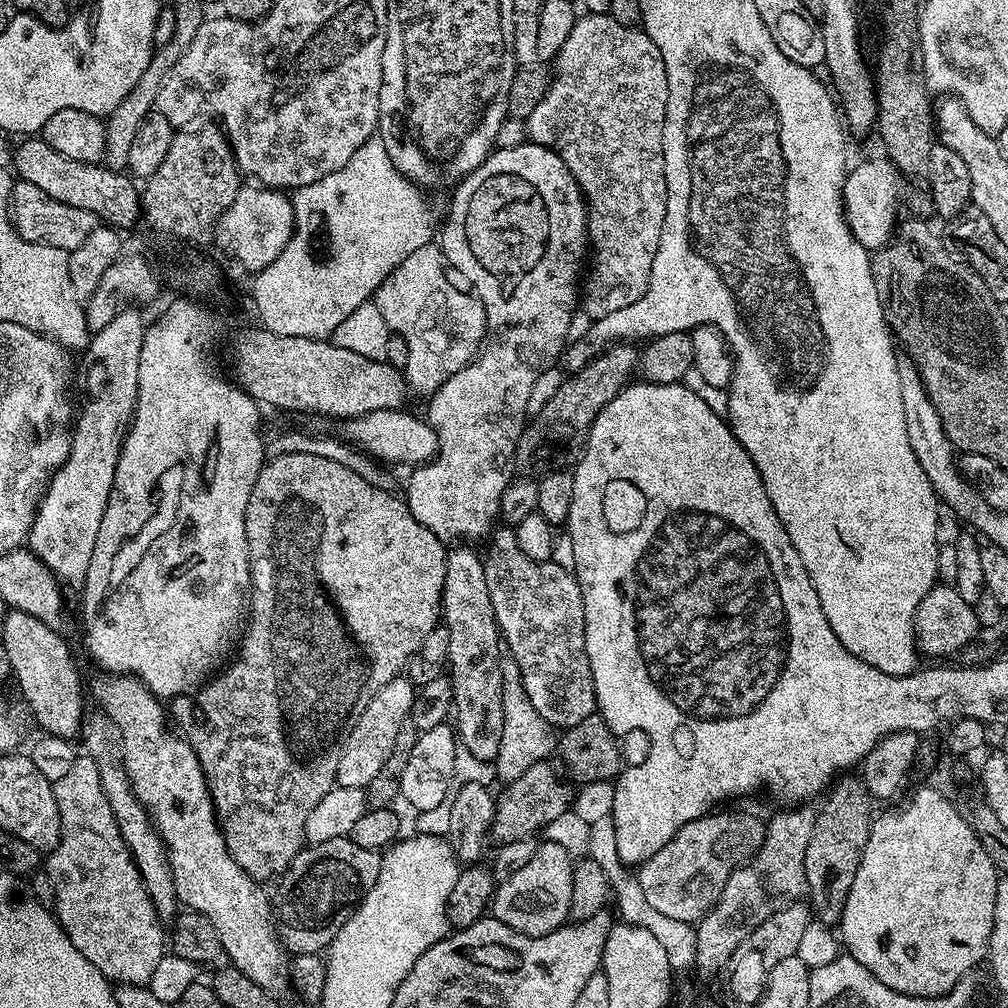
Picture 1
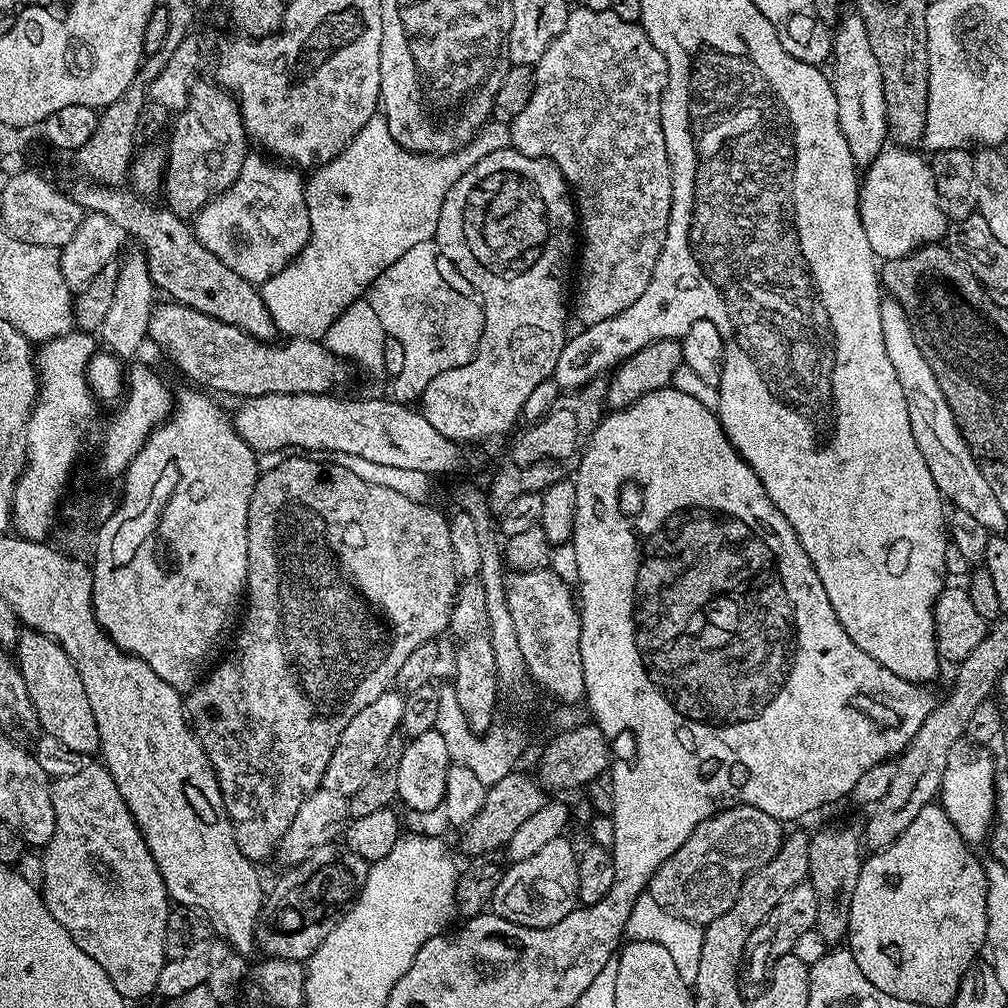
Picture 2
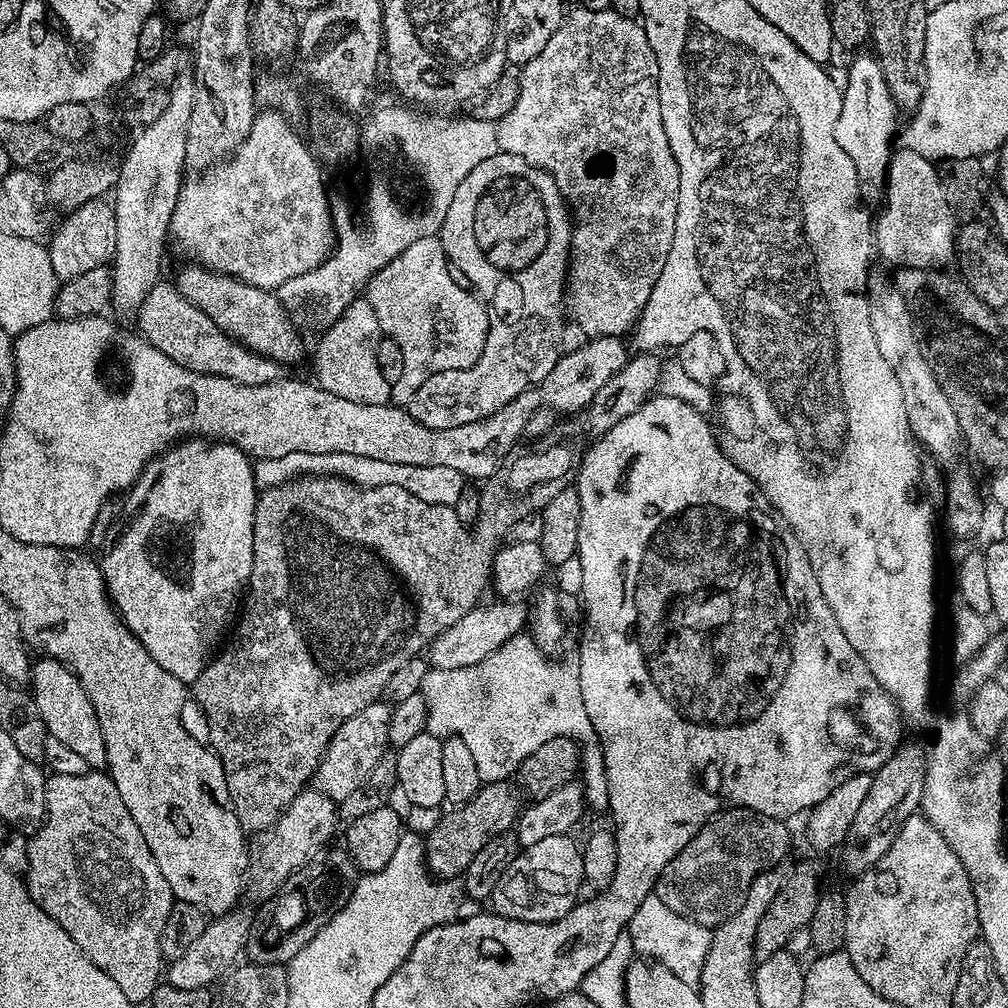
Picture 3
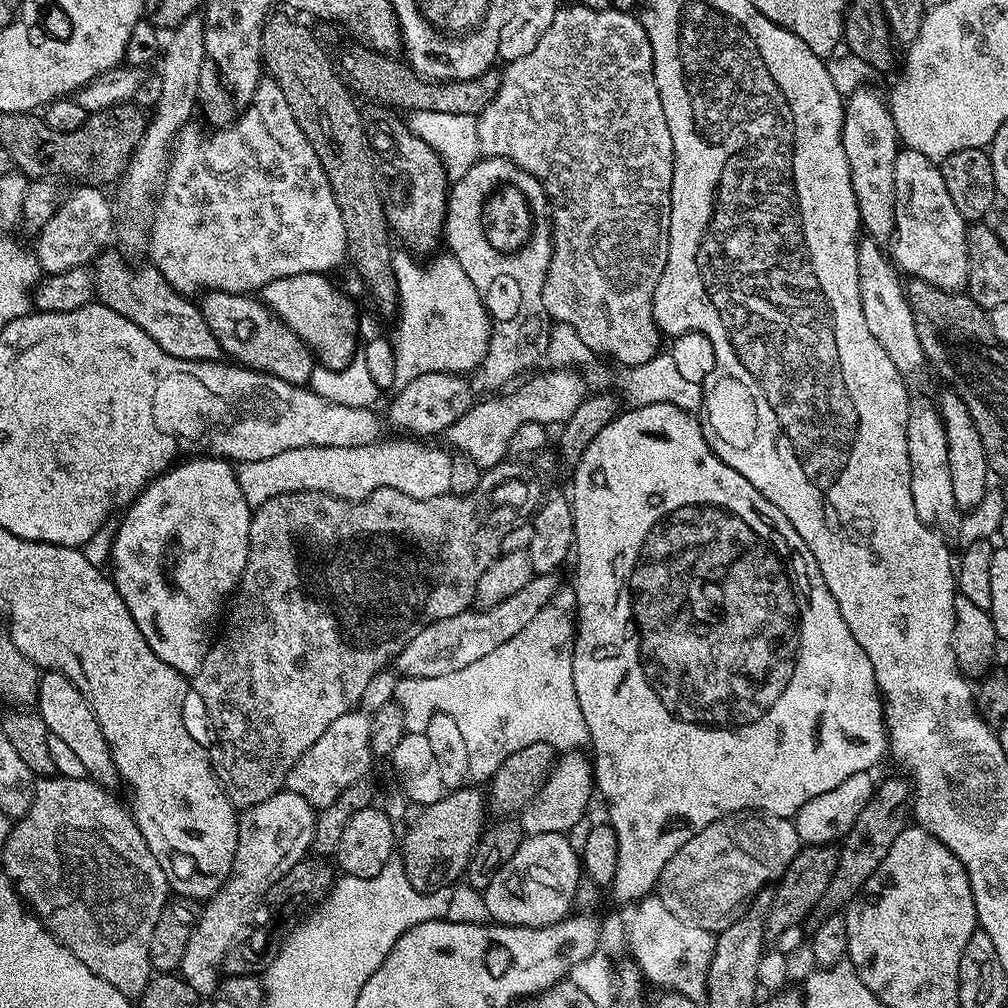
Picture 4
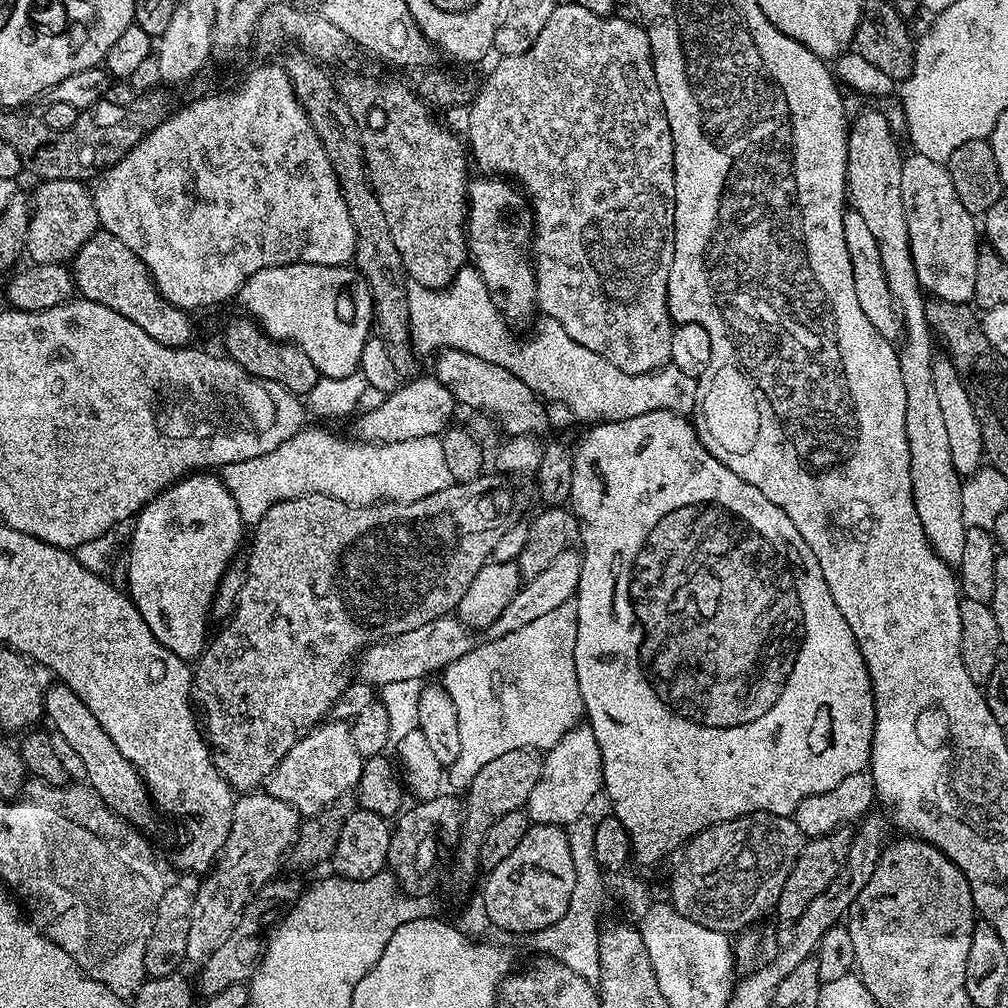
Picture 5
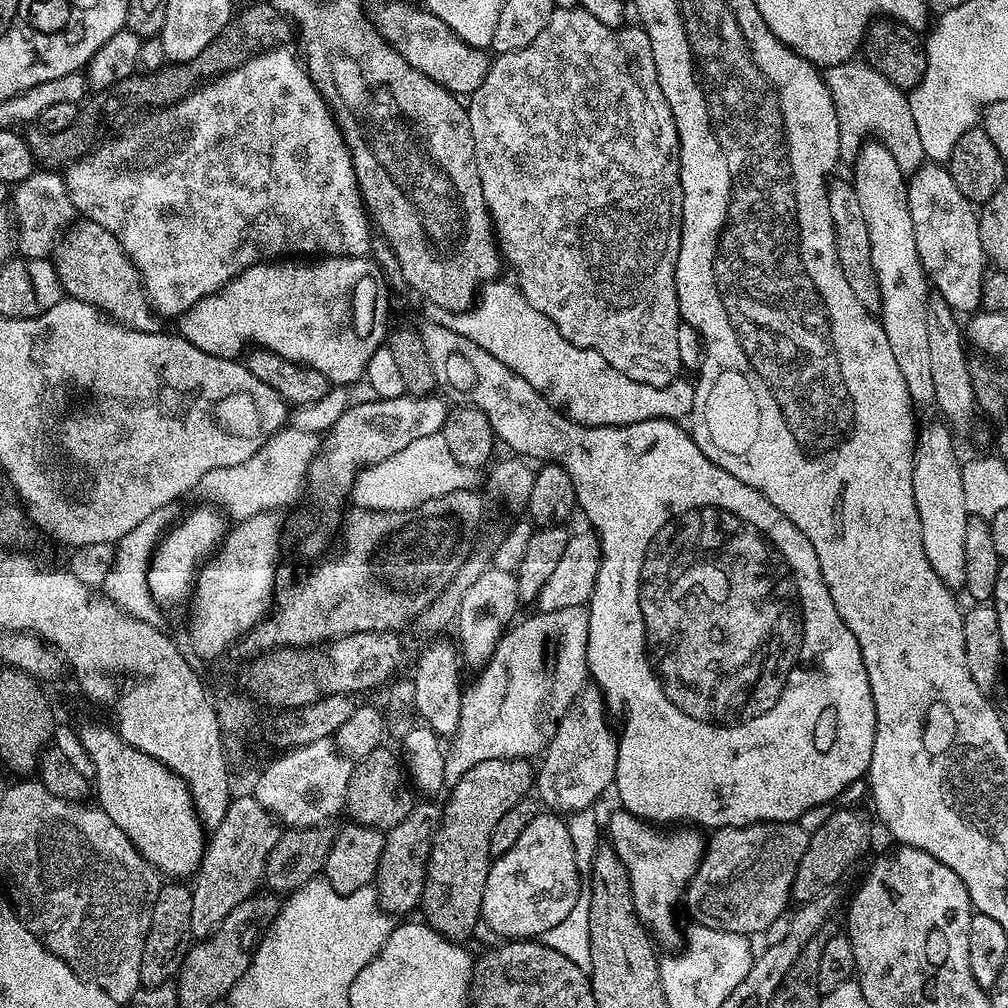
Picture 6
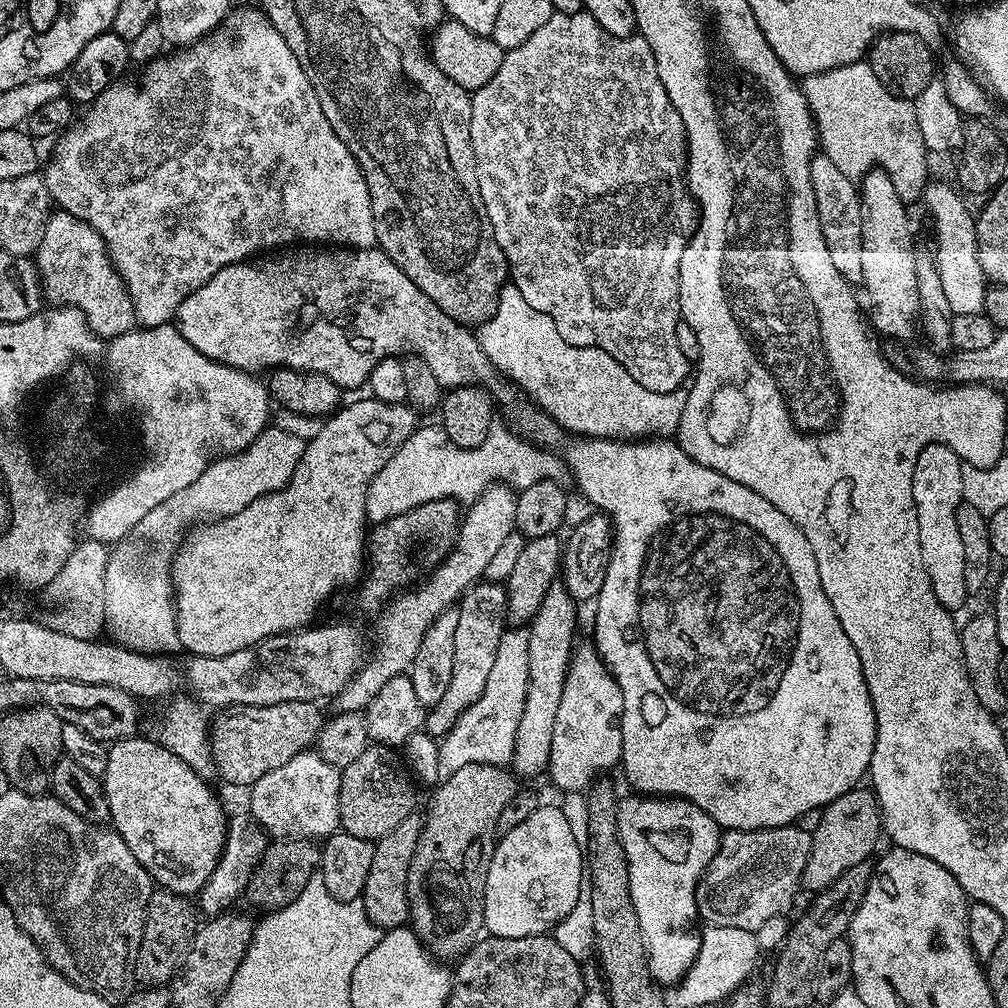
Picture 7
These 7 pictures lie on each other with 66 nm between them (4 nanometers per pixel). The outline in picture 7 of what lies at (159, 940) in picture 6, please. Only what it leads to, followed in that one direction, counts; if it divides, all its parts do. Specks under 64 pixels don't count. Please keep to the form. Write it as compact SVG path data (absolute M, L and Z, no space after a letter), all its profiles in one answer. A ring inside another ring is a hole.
M167 890L153 891L146 909L142 942L134 961L134 976L141 985L164 986L176 975L196 933L196 916L197 909L189 897Z

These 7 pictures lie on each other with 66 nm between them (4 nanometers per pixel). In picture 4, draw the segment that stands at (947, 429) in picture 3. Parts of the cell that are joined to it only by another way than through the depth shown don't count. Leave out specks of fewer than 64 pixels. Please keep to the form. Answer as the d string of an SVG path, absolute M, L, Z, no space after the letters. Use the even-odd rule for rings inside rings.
M871 238L861 239L858 243L858 290L862 294L862 314L866 317L866 327L870 330L870 334L874 334L878 346L886 350L890 362L894 362L901 376L911 378L920 367L925 367L924 351L918 342L918 326L914 326L914 314L908 301L905 281L890 259L889 253L885 249L883 252L880 248L883 247Z

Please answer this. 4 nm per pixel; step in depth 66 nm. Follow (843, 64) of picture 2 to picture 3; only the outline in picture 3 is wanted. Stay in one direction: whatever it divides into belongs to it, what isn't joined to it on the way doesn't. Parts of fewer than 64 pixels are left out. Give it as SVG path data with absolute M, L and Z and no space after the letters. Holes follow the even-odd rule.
M875 55L856 56L848 68L848 77L842 80L842 110L838 110L838 122L834 126L834 138L838 138L838 146L846 150L850 162L854 162L854 170L858 170L858 186L865 201L879 201L884 195L888 183L888 163L892 161L894 143L892 135L897 135L896 115L898 109L892 101L890 90L886 86L886 78L882 74L882 66Z

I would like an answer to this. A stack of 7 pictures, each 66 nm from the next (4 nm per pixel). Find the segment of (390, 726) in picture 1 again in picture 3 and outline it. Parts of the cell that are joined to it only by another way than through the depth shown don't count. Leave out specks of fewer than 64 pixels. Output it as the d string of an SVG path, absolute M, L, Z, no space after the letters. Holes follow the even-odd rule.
M377 702L366 706L366 710L358 710L354 718L346 718L346 722L342 722L342 726L338 726L338 730L330 738L328 749L310 781L311 787L337 802L358 790L358 786L362 786L362 782L370 778L370 770L374 770L374 766L378 766L378 762L386 755L391 717L392 708L387 703Z

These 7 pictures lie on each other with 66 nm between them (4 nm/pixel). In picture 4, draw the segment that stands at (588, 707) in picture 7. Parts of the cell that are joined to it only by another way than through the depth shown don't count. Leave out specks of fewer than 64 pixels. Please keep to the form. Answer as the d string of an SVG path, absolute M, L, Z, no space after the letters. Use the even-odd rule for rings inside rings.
M568 750L552 765L552 773L546 778L531 802L520 814L520 825L527 835L567 833L574 825L581 823L594 797L594 764L580 750Z

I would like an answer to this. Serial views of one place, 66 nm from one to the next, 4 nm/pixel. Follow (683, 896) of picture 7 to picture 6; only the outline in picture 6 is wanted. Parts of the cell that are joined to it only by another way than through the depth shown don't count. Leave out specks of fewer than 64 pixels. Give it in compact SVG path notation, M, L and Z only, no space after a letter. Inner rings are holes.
M616 810L608 824L606 820L607 843L628 865L637 914L653 933L670 934L676 928L676 907L681 907L688 883L698 870L706 840L692 826L672 826L667 829L669 832L663 830L663 827L623 810Z

